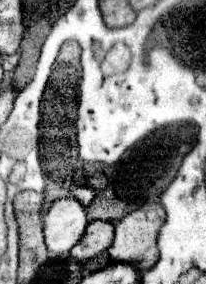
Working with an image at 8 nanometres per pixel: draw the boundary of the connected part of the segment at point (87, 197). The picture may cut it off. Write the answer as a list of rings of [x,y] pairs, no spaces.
[[[75,187],[75,189],[73,189],[73,197],[75,197],[83,207],[87,207],[87,205],[93,201],[95,191],[89,189],[89,187]]]

